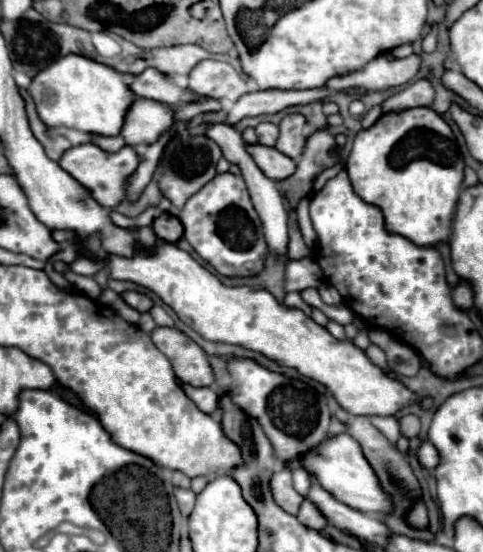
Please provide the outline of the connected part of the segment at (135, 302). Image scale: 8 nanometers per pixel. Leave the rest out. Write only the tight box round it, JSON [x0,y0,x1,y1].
[123,291,151,313]

